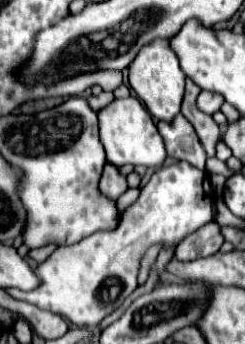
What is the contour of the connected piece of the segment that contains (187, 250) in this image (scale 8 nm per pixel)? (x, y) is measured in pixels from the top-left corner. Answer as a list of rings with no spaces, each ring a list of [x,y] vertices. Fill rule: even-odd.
[[[209,223],[205,227],[199,227],[197,231],[193,231],[193,235],[187,235],[177,245],[175,257],[181,261],[211,257],[221,249],[223,243],[225,243],[225,239],[221,235],[221,227],[217,223]]]

